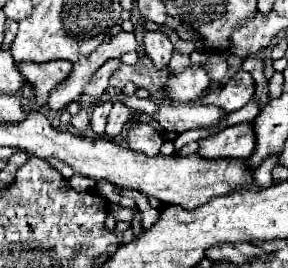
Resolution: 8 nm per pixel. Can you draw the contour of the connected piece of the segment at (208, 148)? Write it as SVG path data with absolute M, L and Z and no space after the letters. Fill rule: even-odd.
M238 123L198 141L202 159L244 159L252 153L252 123Z

